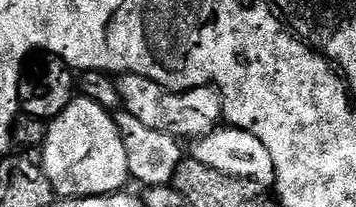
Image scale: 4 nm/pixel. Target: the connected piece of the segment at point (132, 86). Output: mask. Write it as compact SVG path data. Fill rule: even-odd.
M121 75L116 84L123 111L134 114L138 122L150 126L150 130L162 130L166 134L195 142L206 134L215 132L222 124L222 101L215 87L192 88L188 92L169 92L145 76Z

